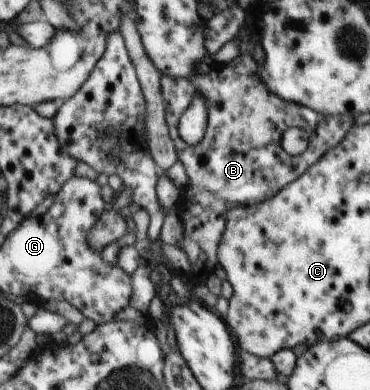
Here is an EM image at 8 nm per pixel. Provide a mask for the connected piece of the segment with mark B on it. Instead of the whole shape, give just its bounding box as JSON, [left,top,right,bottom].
[162,52,354,278]

